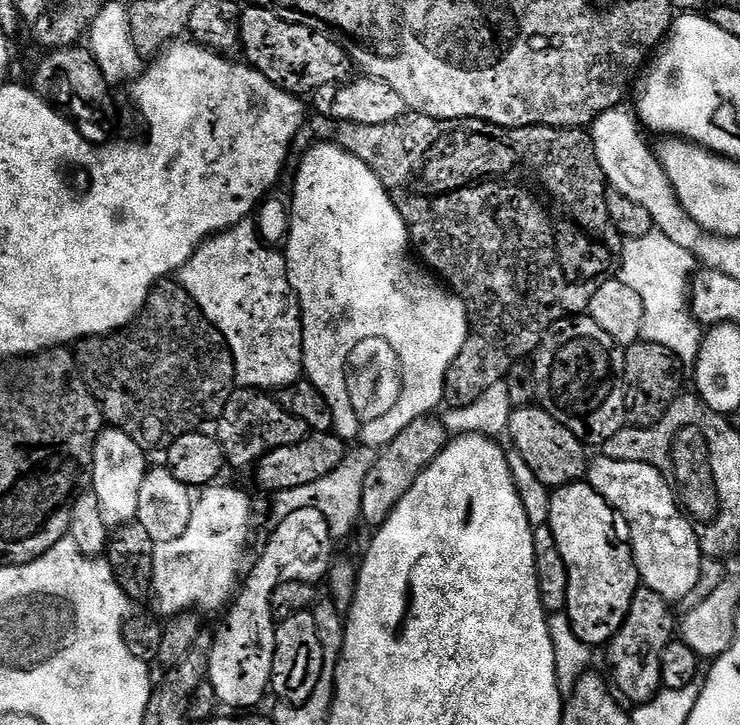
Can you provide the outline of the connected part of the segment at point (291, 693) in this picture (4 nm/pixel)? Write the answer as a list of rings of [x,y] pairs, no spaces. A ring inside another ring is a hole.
[[[311,611],[296,612],[279,621],[276,630],[276,653],[272,667],[271,691],[277,692],[279,699],[298,707],[306,706],[314,694],[321,691],[324,675],[328,668],[324,665],[325,646],[319,637],[318,626]]]

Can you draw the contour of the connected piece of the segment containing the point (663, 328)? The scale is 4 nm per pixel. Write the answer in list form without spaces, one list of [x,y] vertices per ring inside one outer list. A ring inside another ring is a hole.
[[[660,231],[653,232],[642,241],[627,239],[624,250],[620,276],[643,302],[647,331],[655,333],[655,342],[666,348],[664,350],[669,355],[683,365],[693,365],[702,339],[701,325],[690,311],[690,291],[688,292],[690,273],[698,264],[696,258],[691,251],[680,248]]]

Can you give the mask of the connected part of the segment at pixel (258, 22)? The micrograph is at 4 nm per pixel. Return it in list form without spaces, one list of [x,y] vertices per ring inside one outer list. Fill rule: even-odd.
[[[249,5],[244,12],[244,23],[240,26],[245,61],[295,96],[313,93],[322,86],[339,86],[354,80],[358,72],[345,50],[330,37],[311,28],[307,23],[284,17],[275,9]],[[277,61],[284,68],[292,64],[292,70],[271,70]]]

